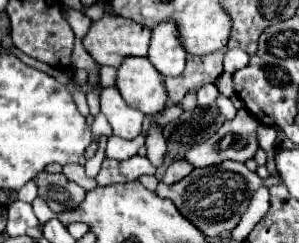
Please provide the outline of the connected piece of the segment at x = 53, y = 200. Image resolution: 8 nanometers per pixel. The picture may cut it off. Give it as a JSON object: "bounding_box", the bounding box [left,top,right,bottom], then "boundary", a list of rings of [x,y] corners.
{"bounding_box":[32,171,86,213],"boundary":[[[40,171],[32,181],[38,187],[38,195],[56,213],[64,209],[74,209],[74,205],[78,205],[78,201],[82,201],[86,193],[80,185],[76,185],[74,181],[68,181],[64,173]]]}

